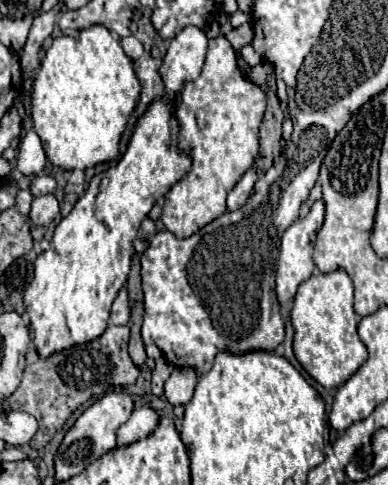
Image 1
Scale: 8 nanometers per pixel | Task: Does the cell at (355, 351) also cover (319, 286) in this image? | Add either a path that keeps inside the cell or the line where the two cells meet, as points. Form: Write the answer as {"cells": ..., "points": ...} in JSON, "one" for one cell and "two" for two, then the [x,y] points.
{"cells":"one","points":[[355,346],[345,351],[339,343],[338,326]]}

